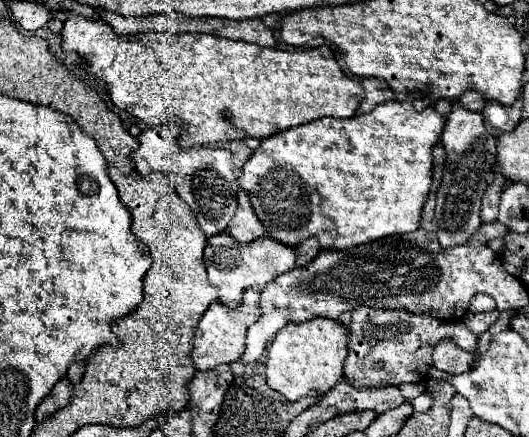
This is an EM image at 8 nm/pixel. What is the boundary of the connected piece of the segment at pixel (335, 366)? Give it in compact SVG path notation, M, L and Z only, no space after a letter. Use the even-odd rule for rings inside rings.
M316 316L302 324L286 324L268 346L266 378L268 386L282 392L288 400L300 400L302 396L324 396L334 384L344 378L344 360L348 356L350 330L336 322Z

